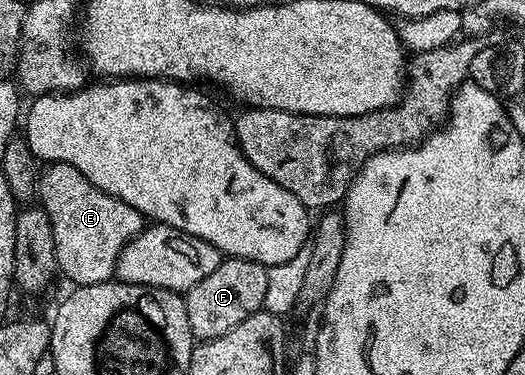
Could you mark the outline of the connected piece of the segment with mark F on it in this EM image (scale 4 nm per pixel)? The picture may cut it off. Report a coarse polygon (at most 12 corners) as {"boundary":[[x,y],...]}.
{"boundary":[[225,257],[183,299],[193,339],[263,310],[267,266]]}

